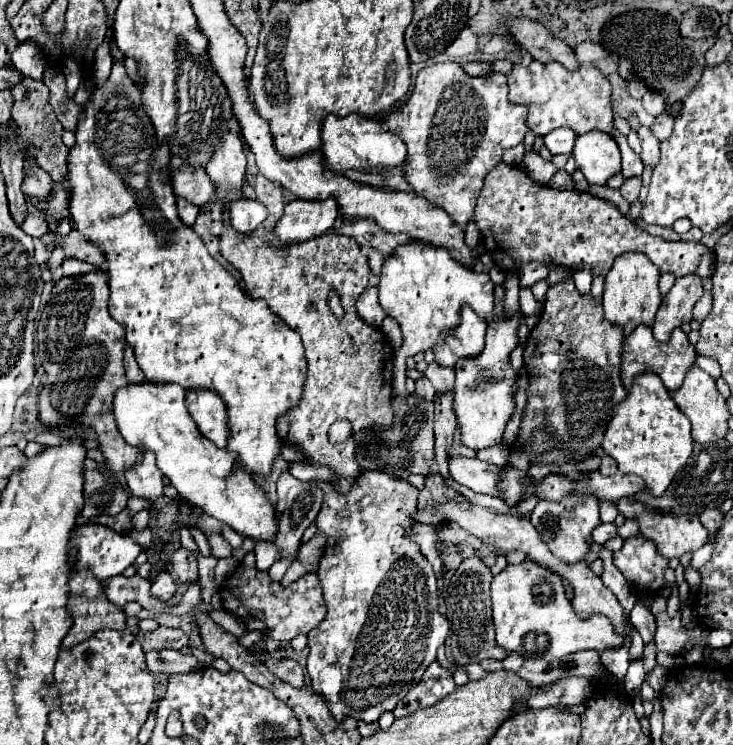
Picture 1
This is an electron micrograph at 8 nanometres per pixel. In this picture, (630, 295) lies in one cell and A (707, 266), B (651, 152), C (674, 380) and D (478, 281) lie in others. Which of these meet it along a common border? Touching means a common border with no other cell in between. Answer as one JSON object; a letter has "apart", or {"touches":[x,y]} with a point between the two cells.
{"A":"apart","B":"apart","C":{"touches":[637,327]},"D":"apart"}

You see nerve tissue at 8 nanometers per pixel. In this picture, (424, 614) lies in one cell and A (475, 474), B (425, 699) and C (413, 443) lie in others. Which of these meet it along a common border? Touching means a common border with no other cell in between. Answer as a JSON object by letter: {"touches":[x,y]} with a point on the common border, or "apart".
{"A":"apart","B":{"touches":[415,685]},"C":{"touches":[383,472]}}

